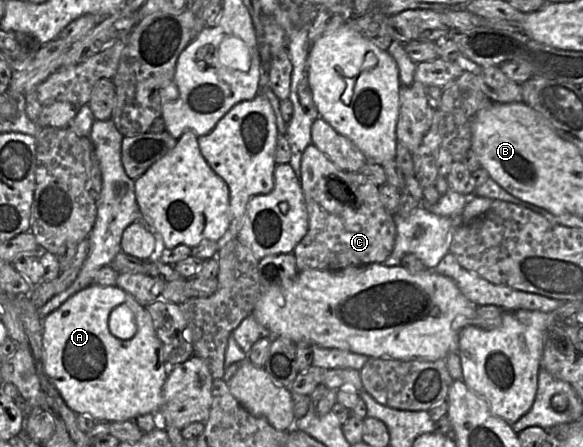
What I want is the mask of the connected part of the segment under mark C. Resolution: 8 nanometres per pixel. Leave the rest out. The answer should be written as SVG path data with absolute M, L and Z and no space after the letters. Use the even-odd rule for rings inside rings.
M313 143L302 155L300 182L309 228L293 251L298 271L342 270L385 262L394 249L396 226L382 204L378 185L361 172L339 169Z

